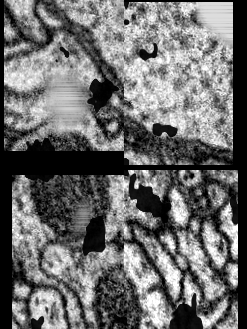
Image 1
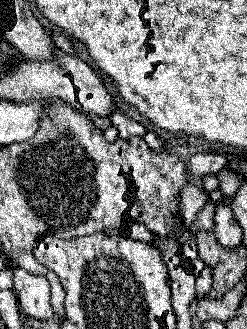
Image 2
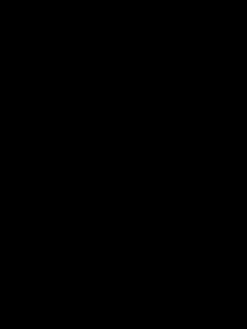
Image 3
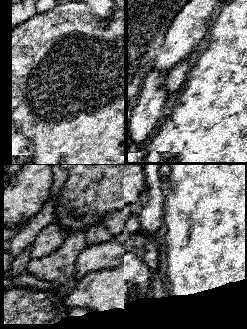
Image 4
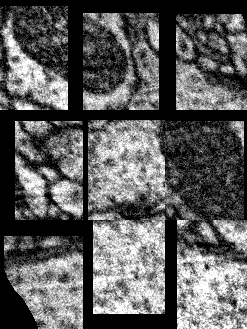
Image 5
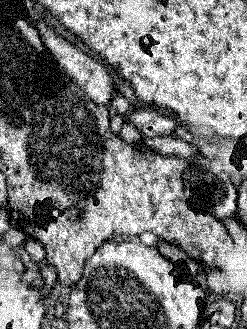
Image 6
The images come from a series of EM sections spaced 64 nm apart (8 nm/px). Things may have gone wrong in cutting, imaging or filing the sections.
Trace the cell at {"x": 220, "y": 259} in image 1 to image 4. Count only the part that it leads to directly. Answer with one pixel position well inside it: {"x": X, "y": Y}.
{"x": 112, "y": 254}

